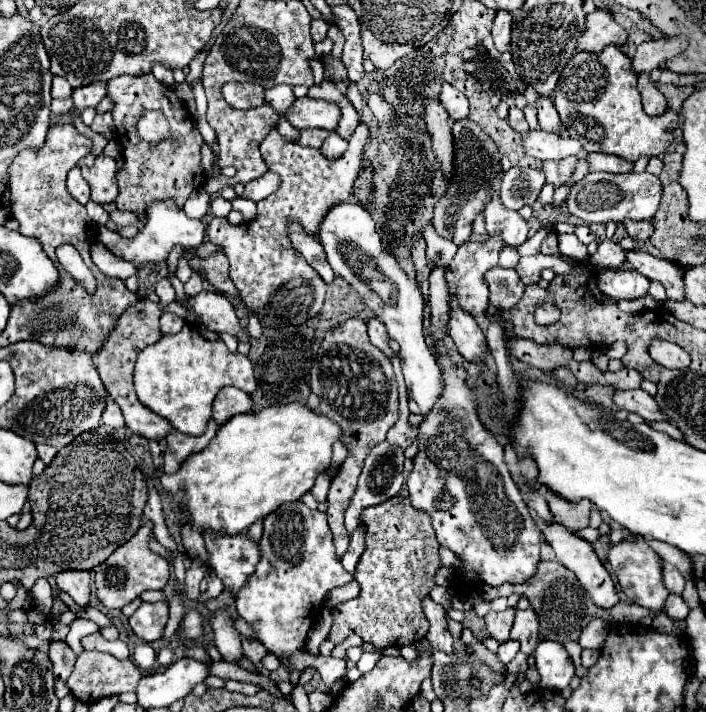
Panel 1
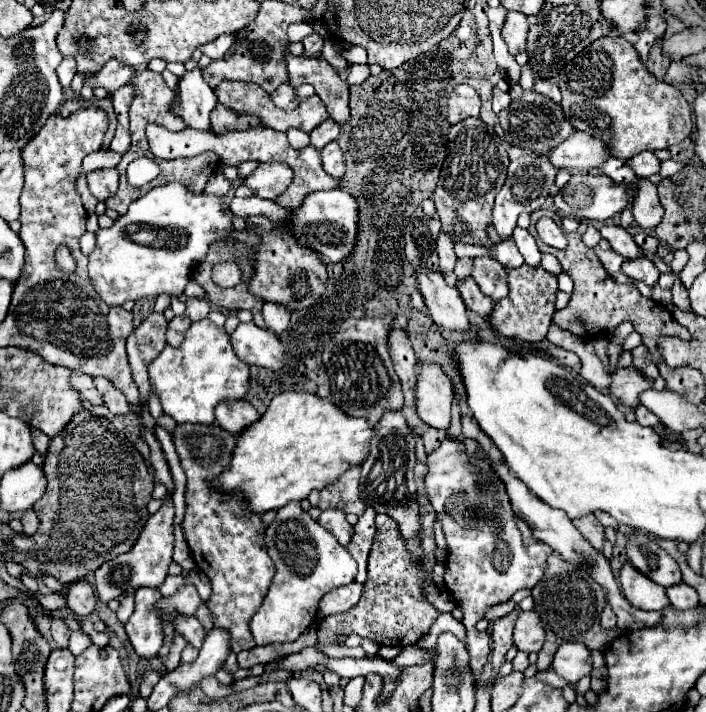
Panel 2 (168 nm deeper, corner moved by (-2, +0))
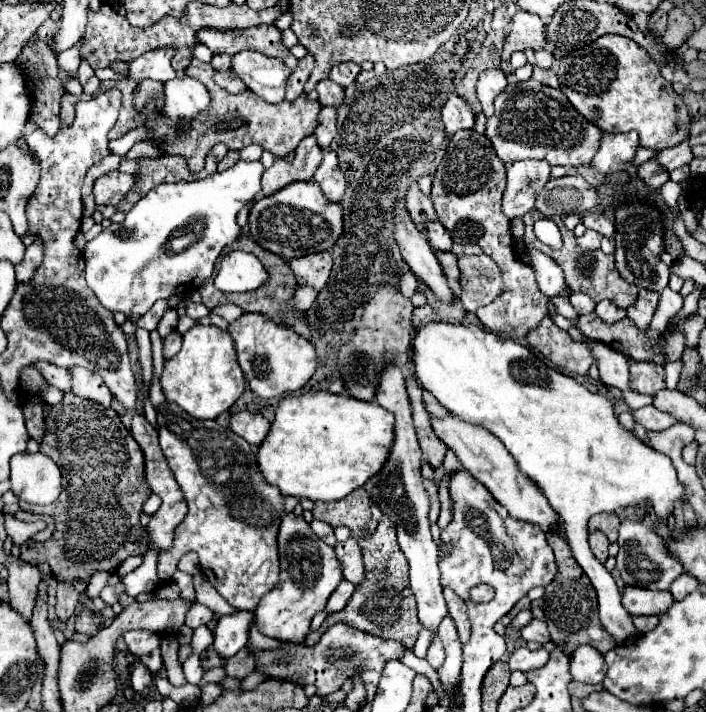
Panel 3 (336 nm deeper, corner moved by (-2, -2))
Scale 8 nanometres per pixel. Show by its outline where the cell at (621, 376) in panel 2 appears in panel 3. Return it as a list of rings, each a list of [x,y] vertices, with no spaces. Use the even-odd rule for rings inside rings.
[[[630,362],[630,388],[640,394],[654,396],[658,390],[664,390],[664,368],[654,362]]]

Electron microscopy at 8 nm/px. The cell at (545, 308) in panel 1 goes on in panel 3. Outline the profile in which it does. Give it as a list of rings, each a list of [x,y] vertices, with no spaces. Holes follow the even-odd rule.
[[[460,130],[452,136],[446,156],[434,174],[430,198],[438,220],[446,226],[452,240],[456,244],[478,244],[502,272],[502,292],[494,298],[494,302],[476,310],[478,320],[492,332],[522,342],[524,334],[548,316],[548,298],[544,298],[536,286],[534,268],[520,262],[514,252],[510,220],[504,216],[500,204],[504,186],[506,166],[496,156],[488,138],[484,134],[476,134],[474,130]]]

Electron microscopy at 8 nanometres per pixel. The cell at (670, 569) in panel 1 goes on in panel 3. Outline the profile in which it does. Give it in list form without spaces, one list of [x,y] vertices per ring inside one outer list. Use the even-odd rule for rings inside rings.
[[[624,518],[620,522],[618,546],[620,546],[620,552],[616,556],[616,560],[618,560],[616,568],[620,570],[626,586],[640,586],[640,588],[648,588],[648,590],[668,590],[670,584],[684,572],[680,562],[676,558],[672,558],[668,554],[668,550],[664,548],[662,538],[646,522],[640,524],[638,520]]]

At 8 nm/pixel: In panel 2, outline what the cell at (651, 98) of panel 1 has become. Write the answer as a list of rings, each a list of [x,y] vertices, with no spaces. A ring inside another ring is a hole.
[[[658,40],[658,42],[652,46],[650,56],[648,56],[648,62],[646,62],[646,70],[648,70],[654,78],[658,78],[658,80],[664,78],[668,66],[670,66],[670,58],[666,58],[666,56],[660,52],[660,42],[662,42],[662,40]]]

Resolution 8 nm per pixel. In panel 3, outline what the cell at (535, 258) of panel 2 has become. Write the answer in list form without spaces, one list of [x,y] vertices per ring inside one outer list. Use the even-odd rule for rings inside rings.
[[[528,250],[532,256],[532,268],[536,270],[536,280],[538,280],[538,288],[542,294],[546,294],[548,298],[556,298],[560,294],[570,294],[566,290],[566,282],[564,282],[564,272],[560,270],[560,266],[556,266],[556,262],[552,258],[548,258],[546,254],[538,252],[538,250]]]

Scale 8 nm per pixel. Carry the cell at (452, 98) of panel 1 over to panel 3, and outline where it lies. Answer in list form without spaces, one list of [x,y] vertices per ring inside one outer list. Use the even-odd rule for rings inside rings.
[[[452,94],[442,108],[442,122],[448,136],[454,136],[458,130],[470,130],[474,126],[472,106],[466,104],[460,96]]]

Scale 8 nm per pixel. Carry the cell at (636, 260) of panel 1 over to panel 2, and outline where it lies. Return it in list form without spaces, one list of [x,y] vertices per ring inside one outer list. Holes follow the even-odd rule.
[[[604,226],[600,228],[600,234],[604,240],[610,242],[612,250],[620,256],[624,256],[626,260],[638,260],[638,258],[644,258],[644,252],[642,248],[632,240],[632,236],[620,228],[620,226]]]

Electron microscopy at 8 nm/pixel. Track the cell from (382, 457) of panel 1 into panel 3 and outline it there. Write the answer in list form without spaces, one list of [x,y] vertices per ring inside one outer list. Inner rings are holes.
[[[386,362],[382,376],[378,380],[374,400],[382,408],[386,408],[388,412],[392,412],[396,416],[396,442],[394,442],[392,454],[390,454],[384,470],[380,474],[376,474],[376,478],[370,478],[364,484],[364,490],[380,506],[380,510],[384,514],[388,514],[388,518],[392,518],[392,522],[396,524],[400,548],[406,554],[408,564],[410,564],[410,586],[412,586],[412,592],[414,592],[416,602],[418,602],[418,618],[420,618],[422,626],[434,634],[426,660],[430,662],[432,668],[440,668],[444,662],[444,646],[438,638],[438,624],[440,624],[440,618],[444,618],[444,614],[448,614],[448,608],[446,608],[442,586],[440,586],[438,546],[430,534],[430,520],[428,520],[430,500],[428,500],[428,492],[422,486],[422,474],[420,474],[422,452],[420,452],[416,432],[412,426],[410,398],[408,398],[406,388],[404,388],[404,376],[402,376],[400,366]]]

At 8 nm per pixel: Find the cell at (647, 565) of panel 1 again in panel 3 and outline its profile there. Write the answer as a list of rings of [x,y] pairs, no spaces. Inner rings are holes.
[[[626,586],[622,604],[632,616],[650,616],[650,614],[664,614],[672,606],[674,598],[670,592],[654,592],[636,586]]]

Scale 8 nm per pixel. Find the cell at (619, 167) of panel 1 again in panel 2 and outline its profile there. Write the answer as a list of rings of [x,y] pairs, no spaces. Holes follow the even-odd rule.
[[[652,152],[636,154],[636,156],[632,156],[628,160],[628,164],[630,164],[630,168],[634,170],[634,174],[638,178],[646,178],[650,174],[658,174],[658,170],[660,170],[660,160]]]

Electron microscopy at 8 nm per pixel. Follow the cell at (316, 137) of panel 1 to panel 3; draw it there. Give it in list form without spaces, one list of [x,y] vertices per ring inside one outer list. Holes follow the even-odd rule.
[[[322,106],[320,114],[318,114],[318,126],[316,126],[316,138],[320,148],[328,148],[332,138],[336,136],[336,108],[332,106]]]

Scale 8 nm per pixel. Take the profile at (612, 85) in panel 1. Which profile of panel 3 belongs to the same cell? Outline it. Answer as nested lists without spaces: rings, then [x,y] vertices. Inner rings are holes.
[[[606,34],[596,42],[576,48],[558,60],[560,90],[584,118],[604,132],[636,130],[640,146],[664,150],[688,138],[690,116],[682,98],[660,74],[650,54],[634,40]]]

